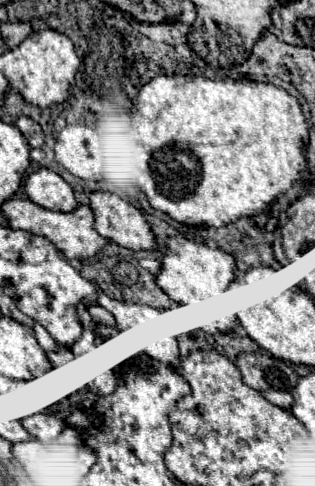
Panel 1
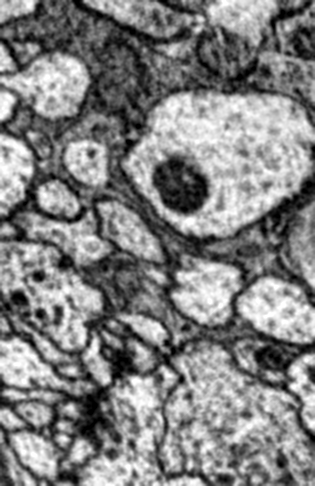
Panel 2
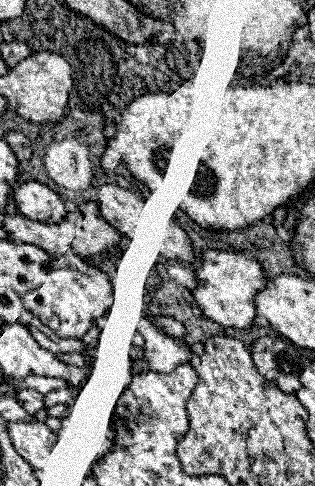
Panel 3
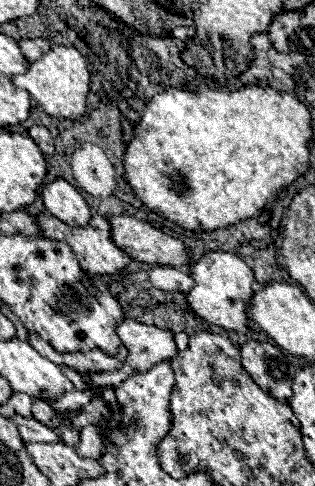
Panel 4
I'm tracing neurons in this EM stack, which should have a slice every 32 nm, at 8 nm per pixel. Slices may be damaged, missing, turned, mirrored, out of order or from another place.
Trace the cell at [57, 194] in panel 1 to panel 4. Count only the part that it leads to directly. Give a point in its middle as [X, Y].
[61, 200]

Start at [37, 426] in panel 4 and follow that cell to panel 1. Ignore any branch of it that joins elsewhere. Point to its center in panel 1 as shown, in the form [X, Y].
[10, 429]

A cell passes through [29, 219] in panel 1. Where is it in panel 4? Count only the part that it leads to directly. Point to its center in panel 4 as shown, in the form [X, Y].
[97, 254]

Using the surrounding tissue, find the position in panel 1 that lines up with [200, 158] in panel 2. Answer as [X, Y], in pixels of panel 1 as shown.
[191, 142]

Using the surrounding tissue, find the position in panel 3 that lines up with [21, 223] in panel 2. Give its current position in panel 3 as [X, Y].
[1, 225]

